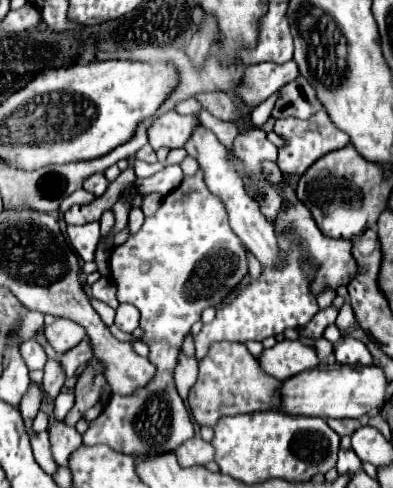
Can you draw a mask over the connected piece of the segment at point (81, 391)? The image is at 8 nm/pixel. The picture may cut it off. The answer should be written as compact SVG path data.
M92 359L76 381L76 387L74 387L76 401L74 401L74 407L66 415L68 425L76 425L76 421L80 421L82 413L100 401L104 385L106 385L104 369L100 369L100 365L96 365L96 359Z

